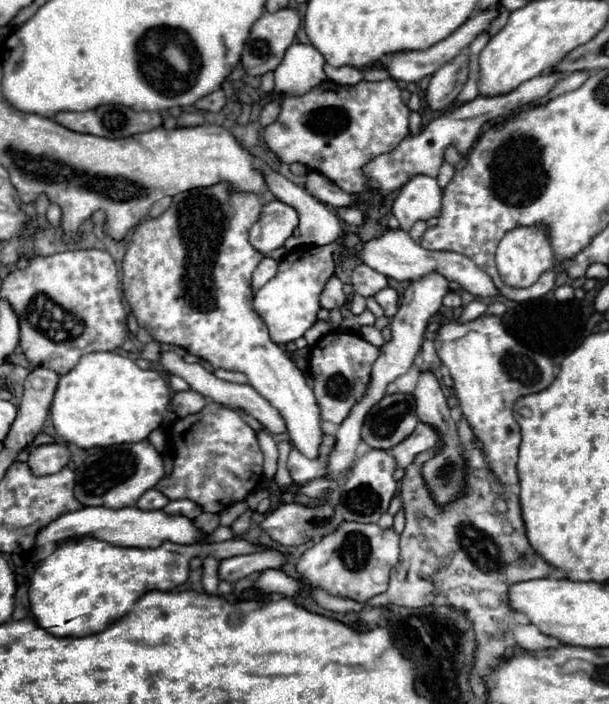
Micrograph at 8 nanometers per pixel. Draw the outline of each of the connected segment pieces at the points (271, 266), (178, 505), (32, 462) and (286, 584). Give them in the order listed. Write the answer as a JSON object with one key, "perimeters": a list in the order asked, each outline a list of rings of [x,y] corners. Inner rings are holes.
{"perimeters":[[[[265,256],[253,272],[253,290],[259,290],[265,282],[269,282],[275,276],[275,272],[277,272],[277,262],[273,258]]],[[[175,500],[175,502],[169,502],[165,508],[163,508],[165,514],[173,514],[173,516],[187,516],[191,520],[195,520],[203,510],[191,502],[191,500]]],[[[65,442],[43,444],[29,452],[29,468],[37,476],[55,474],[71,462],[71,452]]],[[[265,570],[261,572],[259,580],[257,580],[257,590],[261,590],[263,594],[283,594],[287,598],[295,596],[297,590],[305,590],[303,582],[289,578],[283,570]]]]}

